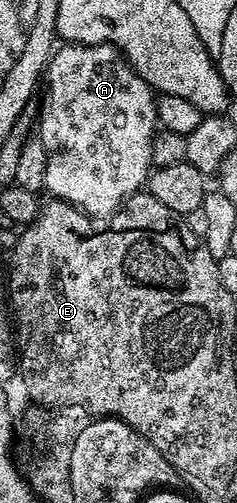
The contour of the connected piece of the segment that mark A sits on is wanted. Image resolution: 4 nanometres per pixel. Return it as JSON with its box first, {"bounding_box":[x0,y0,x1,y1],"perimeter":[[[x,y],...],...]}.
{"bounding_box":[37,44,157,218],"perimeter":[[[68,44],[56,47],[51,53],[47,67],[41,76],[41,96],[43,101],[39,104],[39,116],[37,112],[37,138],[45,146],[47,151],[47,165],[45,166],[44,189],[56,200],[63,200],[71,204],[81,212],[86,212],[92,218],[104,216],[110,218],[123,207],[124,200],[140,191],[146,185],[147,177],[152,171],[151,141],[155,138],[157,121],[155,119],[156,93],[145,81],[132,70],[130,64],[124,60],[122,54],[111,44]]]}

